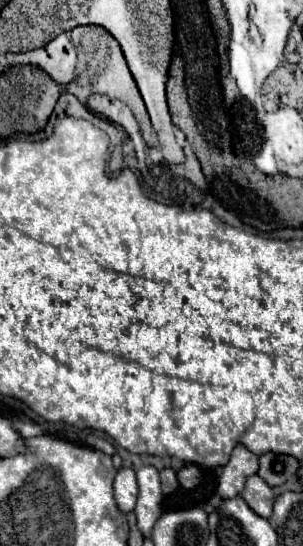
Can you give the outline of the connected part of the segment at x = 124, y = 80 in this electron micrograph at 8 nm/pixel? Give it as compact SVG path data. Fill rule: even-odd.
M77 26L77 28L73 28L73 44L77 48L79 60L77 60L77 66L75 66L75 80L71 82L71 92L83 104L95 92L97 94L107 94L111 98L117 98L117 100L125 102L133 110L147 146L151 146L151 148L157 146L157 134L155 134L155 130L153 130L153 126L147 118L143 98L139 98L139 90L135 86L135 80L131 78L131 72L127 70L127 62L123 58L121 46L115 42L115 38L101 26Z

